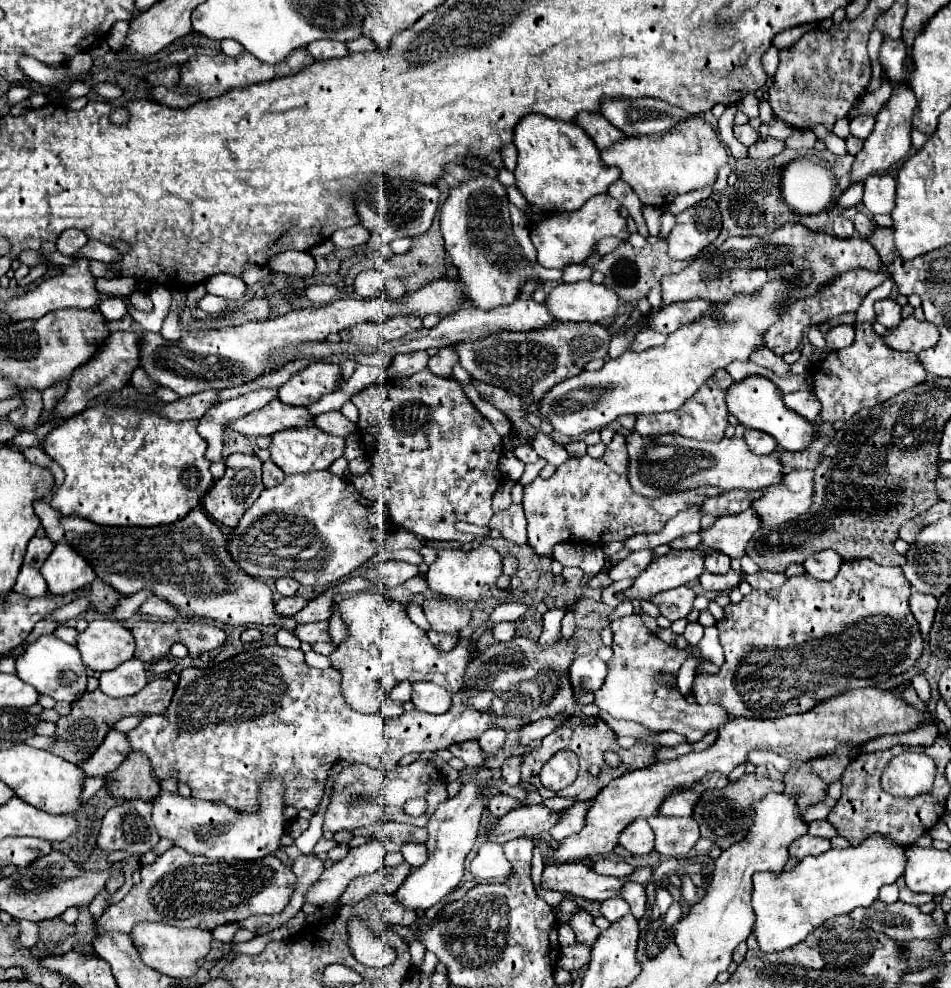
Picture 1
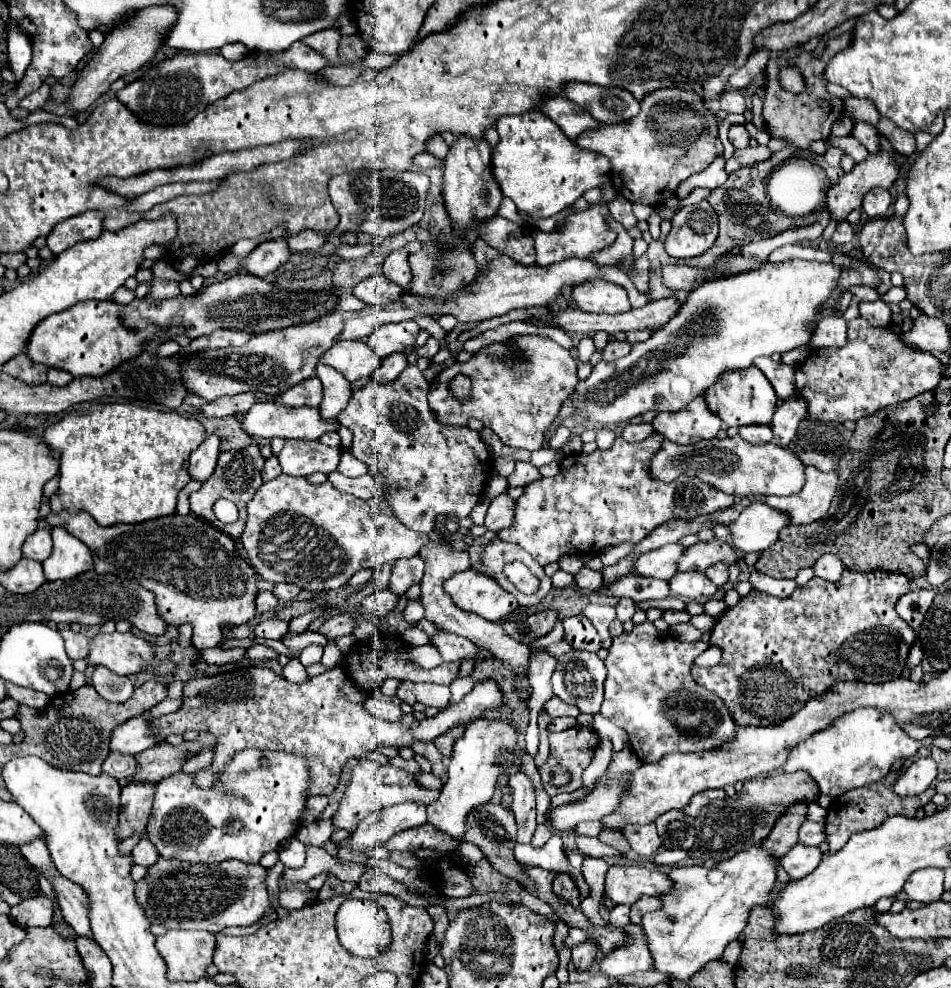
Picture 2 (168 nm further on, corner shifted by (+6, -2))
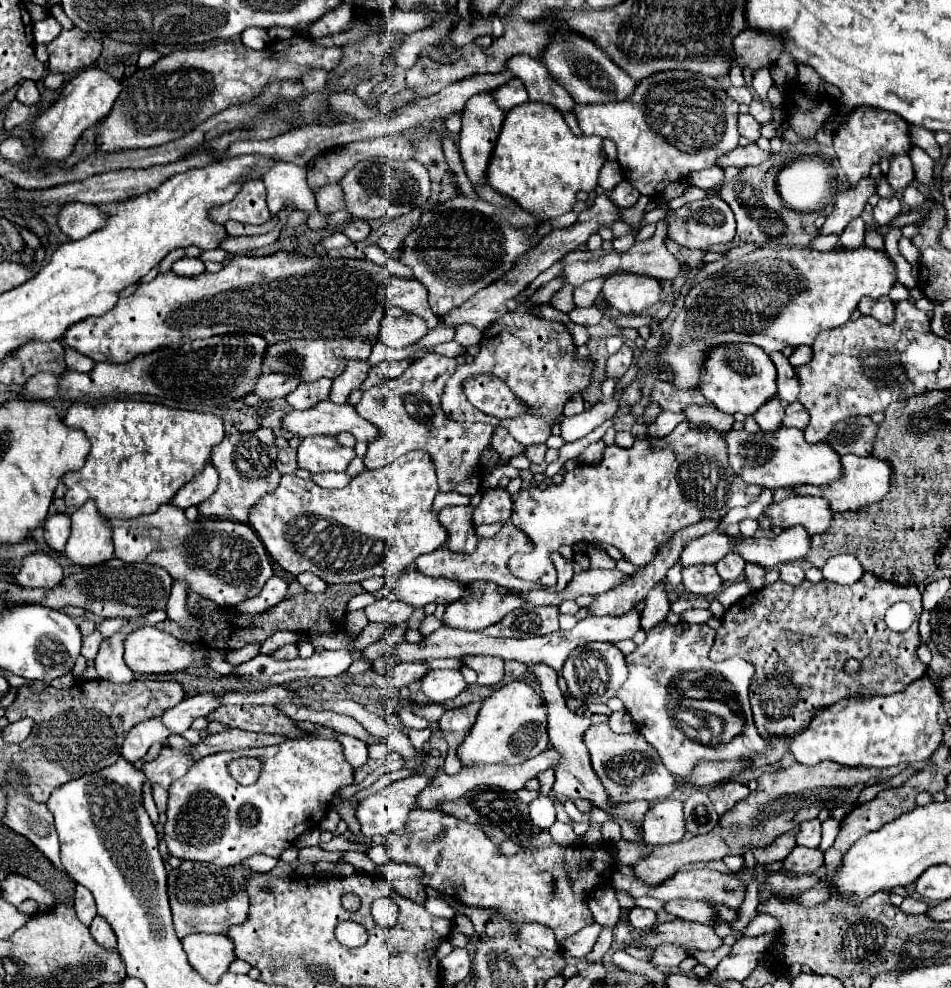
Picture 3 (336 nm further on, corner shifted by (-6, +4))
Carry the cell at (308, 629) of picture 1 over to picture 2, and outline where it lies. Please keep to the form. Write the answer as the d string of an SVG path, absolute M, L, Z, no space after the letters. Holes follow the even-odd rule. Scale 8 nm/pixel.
M339 614L339 616L333 616L329 618L323 626L321 626L321 634L325 638L339 638L343 634L353 634L357 622L355 622L355 616L353 614Z

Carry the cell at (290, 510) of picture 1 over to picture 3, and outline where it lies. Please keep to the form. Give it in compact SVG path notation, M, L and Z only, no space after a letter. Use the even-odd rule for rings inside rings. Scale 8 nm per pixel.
M413 450L385 468L365 470L353 484L341 490L317 486L313 480L303 480L295 474L283 474L281 484L273 494L263 496L249 510L249 524L261 538L271 558L289 574L311 572L327 584L351 584L371 576L397 576L413 560L425 552L437 550L445 542L445 528L431 512L433 498L437 496L435 466L427 452Z

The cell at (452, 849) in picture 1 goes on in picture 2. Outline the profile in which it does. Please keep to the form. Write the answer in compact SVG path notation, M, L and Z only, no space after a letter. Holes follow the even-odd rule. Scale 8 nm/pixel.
M479 718L477 722L471 722L463 736L455 742L453 754L447 764L447 782L441 788L439 798L429 804L429 824L437 826L445 834L463 840L465 836L465 818L469 810L487 804L493 798L497 778L507 772L507 768L515 762L519 762L521 750L517 746L517 726L507 720L485 720Z

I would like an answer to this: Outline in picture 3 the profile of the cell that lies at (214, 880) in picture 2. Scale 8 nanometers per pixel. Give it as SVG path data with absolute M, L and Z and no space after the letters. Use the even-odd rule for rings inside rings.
M181 862L179 868L173 868L167 876L167 888L169 888L169 904L173 910L173 924L179 938L193 934L193 932L213 932L213 934L225 934L233 924L243 924L249 918L249 896L247 896L247 884L249 878L257 872L249 870L243 864L219 868L211 862Z

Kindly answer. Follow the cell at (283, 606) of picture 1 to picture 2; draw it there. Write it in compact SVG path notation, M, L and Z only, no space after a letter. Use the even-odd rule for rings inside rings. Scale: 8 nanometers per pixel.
M263 590L263 592L257 594L257 612L259 612L259 614L271 612L271 610L275 610L275 608L277 608L277 598L273 596L273 592Z

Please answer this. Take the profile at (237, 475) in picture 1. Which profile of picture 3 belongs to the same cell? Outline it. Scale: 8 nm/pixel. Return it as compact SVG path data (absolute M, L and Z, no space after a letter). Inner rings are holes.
M259 428L257 432L245 432L245 434L233 434L225 436L223 442L219 442L213 448L211 462L219 472L219 486L211 498L201 502L199 514L201 516L219 516L235 522L249 522L249 508L257 504L265 494L273 492L279 486L281 474L275 468L277 462L277 448L275 448L275 436L269 428Z

